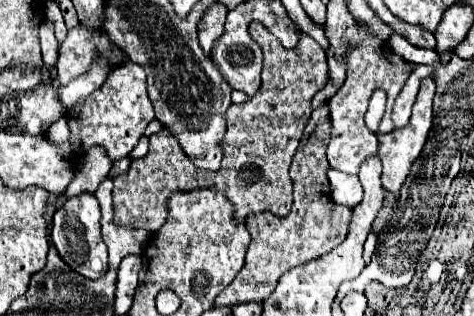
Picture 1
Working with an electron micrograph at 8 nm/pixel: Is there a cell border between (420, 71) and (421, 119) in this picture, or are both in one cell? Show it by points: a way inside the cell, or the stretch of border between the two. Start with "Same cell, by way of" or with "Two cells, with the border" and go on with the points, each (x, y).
Two cells, with the border (394, 128), (400, 129), (407, 125), (412, 115), (412, 108), (415, 104), (417, 93), (419, 92), (420, 82), (425, 77), (433, 77)

